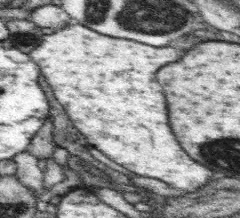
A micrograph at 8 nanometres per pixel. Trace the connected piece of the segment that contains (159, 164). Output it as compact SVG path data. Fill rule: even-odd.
M76 22L40 38L40 44L29 52L29 57L40 67L40 74L52 86L58 103L64 106L73 125L86 137L91 147L136 175L156 178L171 185L179 195L188 196L188 193L196 193L209 184L214 172L188 158L176 142L168 126L168 108L162 96L164 90L156 82L158 68L180 58L174 46L156 48L126 38L114 38Z

